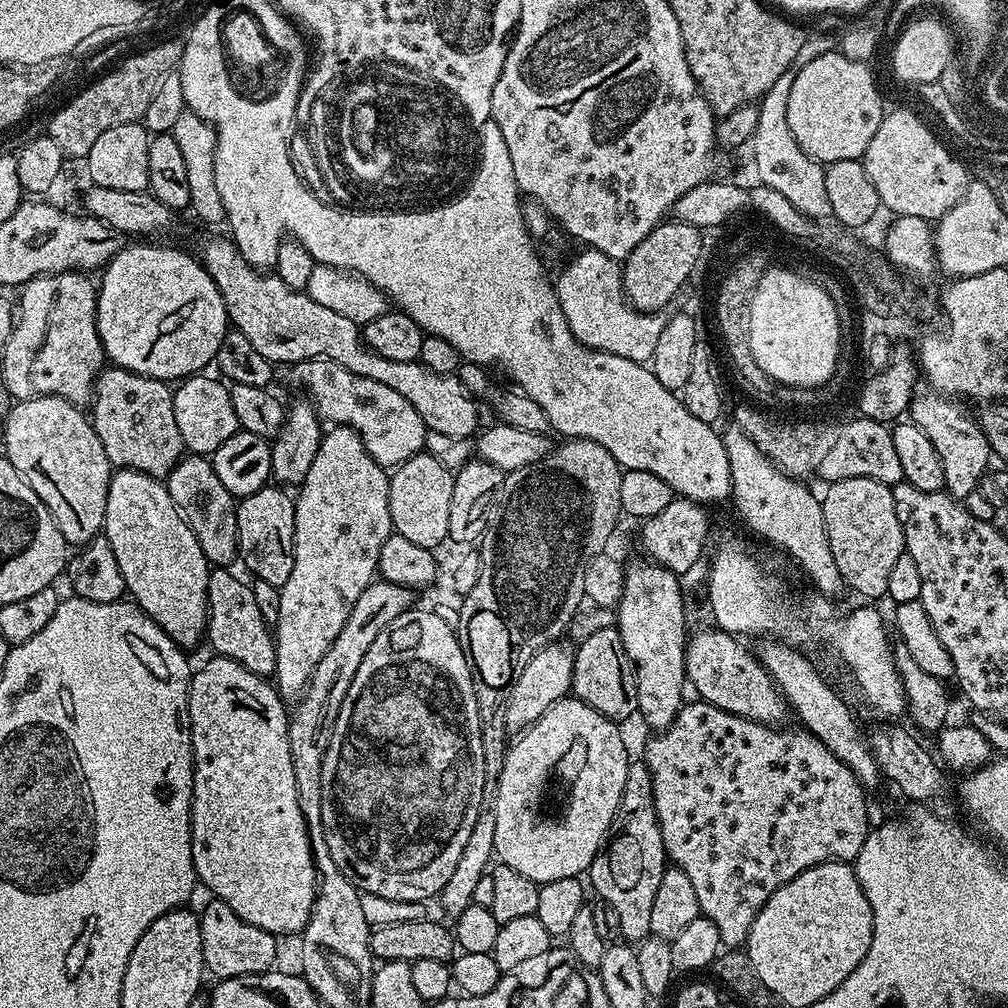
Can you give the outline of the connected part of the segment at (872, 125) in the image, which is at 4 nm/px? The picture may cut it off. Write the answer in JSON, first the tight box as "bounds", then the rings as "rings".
{"bounds":[787,50,886,166],"rings":[[[833,50],[806,62],[806,66],[795,69],[796,77],[790,86],[790,102],[787,103],[787,122],[790,132],[804,148],[804,153],[813,160],[827,166],[843,160],[860,160],[874,130],[884,121],[886,107],[880,92],[876,89],[876,80],[872,77],[869,65],[862,60],[851,60],[840,50]]]}

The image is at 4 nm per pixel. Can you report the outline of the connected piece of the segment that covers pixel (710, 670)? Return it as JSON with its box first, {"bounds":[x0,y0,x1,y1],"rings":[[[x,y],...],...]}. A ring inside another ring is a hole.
{"bounds":[684,628,790,726],"rings":[[[700,628],[687,637],[684,646],[684,675],[699,699],[718,706],[732,714],[744,716],[759,724],[780,726],[790,716],[790,707],[784,693],[762,667],[757,653],[743,644],[743,639],[721,628]],[[741,640],[741,641],[740,641]]]}

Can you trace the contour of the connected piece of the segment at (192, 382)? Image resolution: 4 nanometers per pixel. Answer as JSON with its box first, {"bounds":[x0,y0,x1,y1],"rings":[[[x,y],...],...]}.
{"bounds":[172,374,241,457],"rings":[[[208,374],[189,376],[175,385],[172,394],[178,434],[182,434],[184,447],[193,456],[211,457],[226,438],[241,431],[238,414],[234,414],[234,405],[230,402],[229,385],[216,380],[211,380]]]}

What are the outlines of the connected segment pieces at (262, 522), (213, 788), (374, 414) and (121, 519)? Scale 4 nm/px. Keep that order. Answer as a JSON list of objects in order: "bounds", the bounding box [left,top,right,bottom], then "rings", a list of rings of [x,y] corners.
[{"bounds":[236,486,296,589],"rings":[[[265,486],[254,494],[239,497],[236,506],[238,520],[238,556],[264,584],[280,589],[294,570],[296,549],[296,502],[280,486]]]},{"bounds":[188,655,316,938],"rings":[[[213,655],[200,669],[193,671],[188,685],[188,728],[192,732],[192,857],[197,881],[212,891],[215,899],[226,902],[238,918],[283,938],[293,932],[299,934],[308,925],[308,915],[316,901],[316,861],[312,859],[312,844],[308,840],[308,827],[298,810],[298,786],[294,786],[294,766],[290,766],[290,742],[288,741],[289,709],[279,692],[265,677],[256,676],[238,662],[225,656]]]},{"bounds":[290,360,426,470],"rings":[[[303,360],[291,365],[290,372],[293,382],[305,392],[301,393],[316,409],[321,421],[341,428],[353,428],[358,438],[362,438],[362,446],[366,446],[370,458],[374,458],[374,462],[378,462],[385,470],[395,470],[398,465],[405,464],[411,456],[425,451],[426,429],[418,410],[414,410],[414,406],[410,406],[410,402],[406,402],[402,394],[390,390],[390,386],[382,386],[382,382],[374,382],[374,378],[362,378],[358,374],[350,374],[350,370],[338,366],[332,360]]]},{"bounds":[102,468,210,650],"rings":[[[121,468],[113,471],[112,481],[106,494],[106,518],[104,519],[102,536],[103,539],[110,542],[110,550],[114,550],[114,558],[118,558],[118,570],[122,570],[122,578],[124,579],[127,595],[131,597],[136,607],[141,612],[145,612],[179,648],[191,650],[199,640],[203,641],[208,631],[208,574],[210,565],[208,559],[202,554],[202,546],[198,546],[198,538],[194,538],[190,526],[185,522],[180,511],[174,506],[167,487],[157,477],[147,476],[141,472],[136,472],[132,468]]]}]

